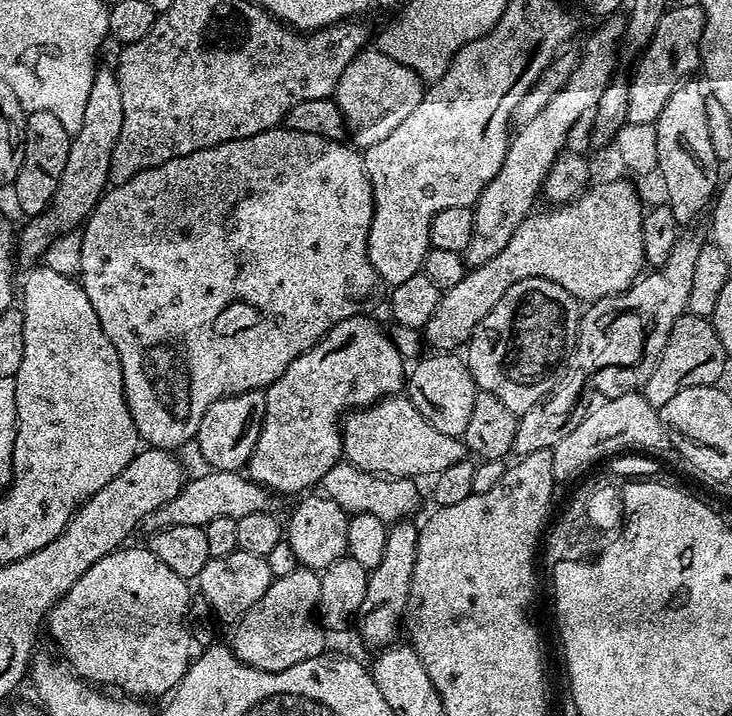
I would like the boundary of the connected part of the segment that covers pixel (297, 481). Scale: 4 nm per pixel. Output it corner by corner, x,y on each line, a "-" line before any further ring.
365,314
346,318
346,322
338,322
338,326
331,328
310,350
294,358
294,362
286,366
283,374
268,385
264,392
266,418
258,434
258,446
254,446
254,454
246,465
246,475
256,484
273,493
304,494
315,489
322,477
336,464
341,463
344,450
342,417
353,410
368,408
379,400
397,395
405,387
406,360
395,348
385,326
383,328
372,318

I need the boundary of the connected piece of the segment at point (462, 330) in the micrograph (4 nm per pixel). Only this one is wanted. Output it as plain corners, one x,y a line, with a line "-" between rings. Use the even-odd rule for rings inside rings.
628,180
593,183
575,200
553,207
549,216
537,211
526,217
522,226
514,230
514,238
506,242
506,246
497,256
490,258
490,262
482,266
465,271
462,282
458,282
458,286
447,289
441,295
438,310
434,310
434,318
430,318
430,322
422,329
423,339
429,345
432,343
436,347
433,349
436,350
463,349
474,334
478,322
482,322
482,318
486,318
486,314
490,314
490,310
498,306
502,294
506,294
510,286
526,278
552,280
558,286
562,286
562,290
569,292
577,302
595,302
603,296
616,296
619,292
625,292
630,285
636,283
646,268
642,246
642,222
646,208
645,205
640,205
640,196
631,184
633,181

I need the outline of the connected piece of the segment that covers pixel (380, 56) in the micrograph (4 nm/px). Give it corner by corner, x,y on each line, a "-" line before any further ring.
368,46
342,72
334,99
348,122
351,143
357,149
367,150
387,138
418,107
425,91
425,81
410,66
396,62
375,46

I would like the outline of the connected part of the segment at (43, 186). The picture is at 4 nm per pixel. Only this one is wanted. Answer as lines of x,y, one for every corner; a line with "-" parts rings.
49,112
27,113
24,122
24,153
22,166
14,181
16,188
16,204
31,218
48,211
54,194
58,190
58,182
62,182
62,170
66,170
66,154
70,154
72,137

